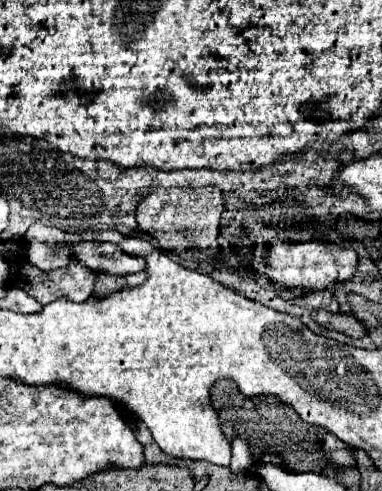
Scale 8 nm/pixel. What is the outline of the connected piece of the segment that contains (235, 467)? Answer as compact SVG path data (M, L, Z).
M237 438L237 442L233 442L233 456L231 456L229 468L231 468L233 472L241 472L241 470L247 470L253 462L255 462L255 460L253 460L253 456L251 456L251 452L249 452L247 440Z

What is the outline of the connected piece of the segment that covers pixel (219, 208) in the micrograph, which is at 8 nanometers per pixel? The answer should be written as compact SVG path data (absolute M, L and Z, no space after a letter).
M217 186L159 188L137 204L135 216L139 230L153 236L161 250L169 254L177 254L177 252L187 252L189 248L193 250L209 248L209 250L193 252L199 254L199 260L189 260L189 262L205 262L211 260L213 254L219 254L219 248L211 248L211 246L217 246L219 220L223 210L225 210L225 198Z

